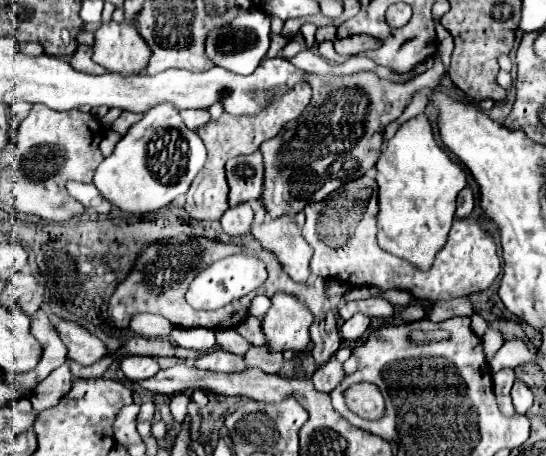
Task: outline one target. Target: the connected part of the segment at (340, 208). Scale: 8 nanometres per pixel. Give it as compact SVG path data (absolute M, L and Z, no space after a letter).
M362 176L340 186L324 200L314 200L304 208L306 224L302 234L314 248L310 260L312 274L342 280L354 286L378 286L380 290L406 290L416 300L450 300L486 290L500 274L500 258L492 236L472 218L456 218L444 248L436 254L430 270L420 270L408 260L384 252L376 242L378 232L378 184Z

